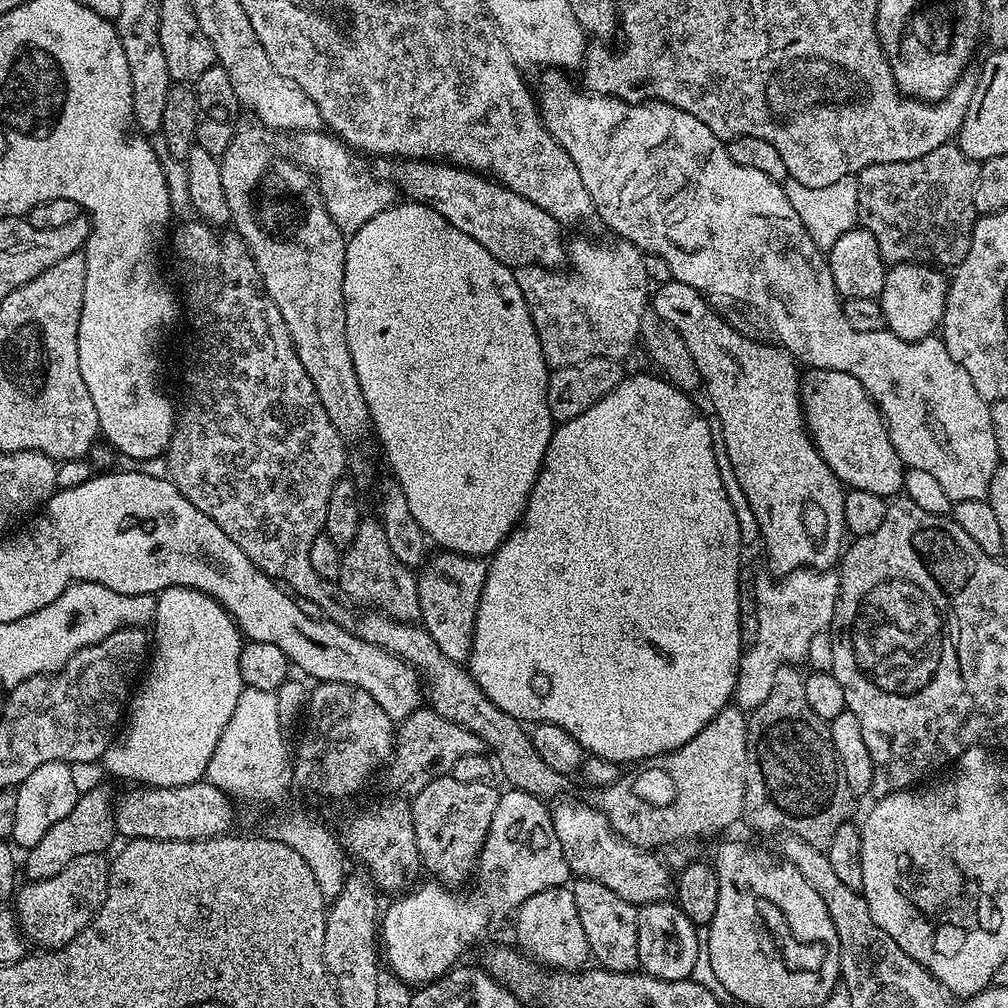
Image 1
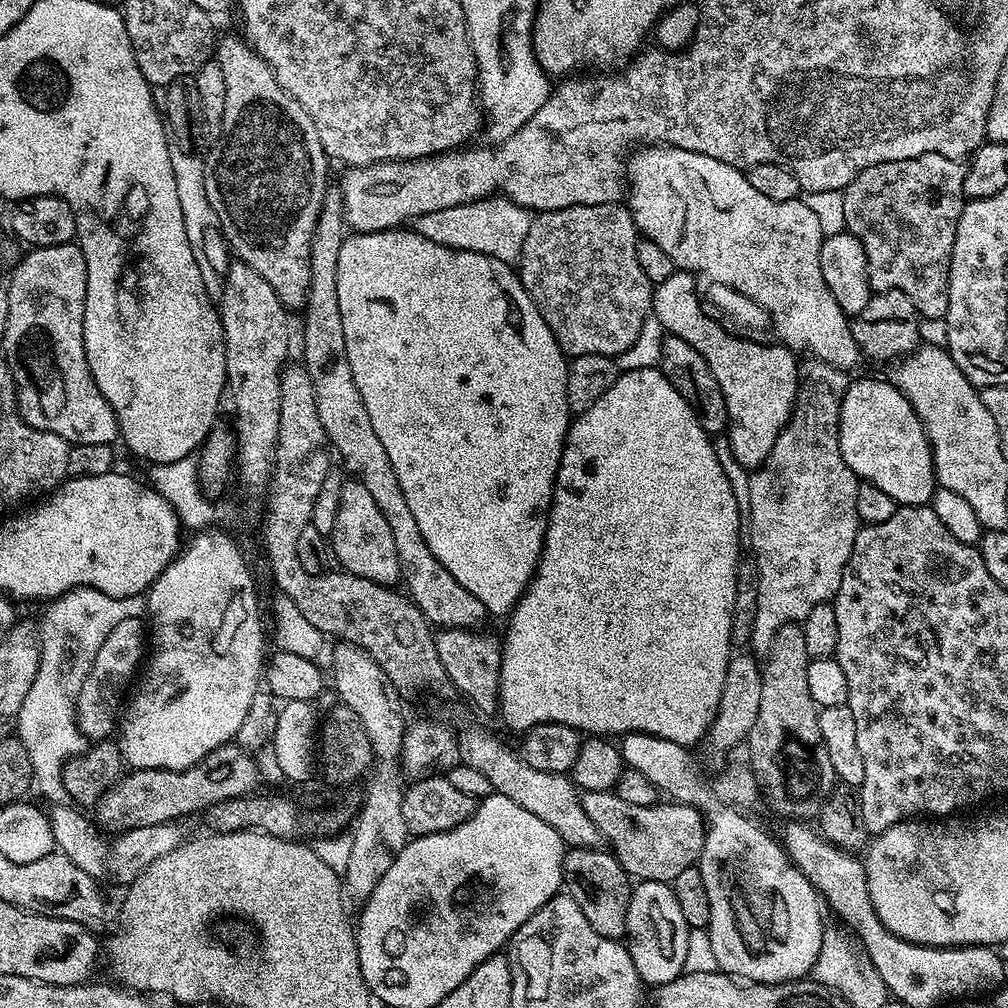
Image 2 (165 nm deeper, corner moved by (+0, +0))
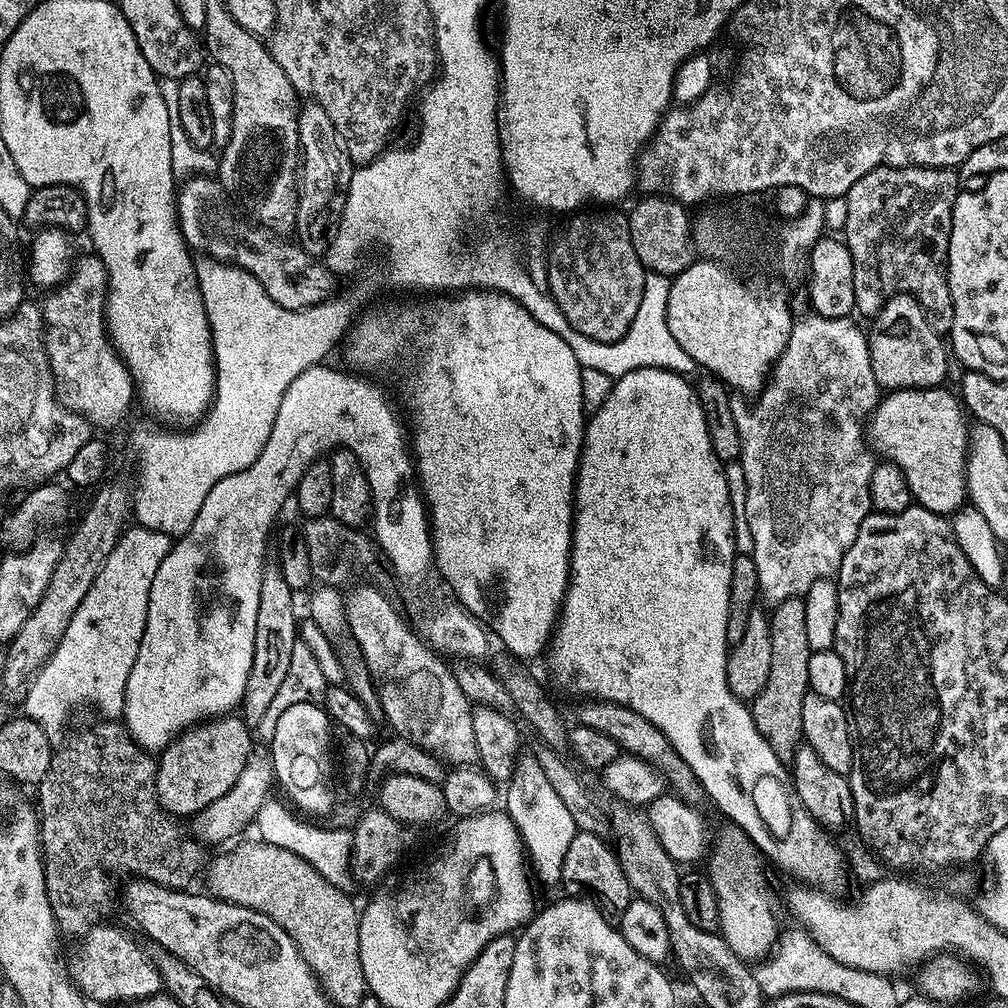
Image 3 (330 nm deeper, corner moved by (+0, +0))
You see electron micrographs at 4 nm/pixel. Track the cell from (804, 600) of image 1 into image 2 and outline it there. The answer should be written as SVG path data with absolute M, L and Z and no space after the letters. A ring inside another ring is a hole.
M808 358L799 365L798 383L796 385L796 405L792 408L792 416L788 419L788 425L781 430L770 454L764 459L763 464L749 475L750 482L750 514L746 517L746 536L752 539L751 555L758 562L758 614L754 614L754 634L750 645L751 651L756 654L766 654L774 642L774 636L782 626L793 622L803 622L806 614L814 610L814 606L835 601L836 591L842 582L844 567L848 565L850 554L854 550L856 535L860 533L861 523L858 518L858 486L861 481L846 466L846 462L840 453L840 403L846 394L850 383L850 376L843 368L836 368L815 358Z

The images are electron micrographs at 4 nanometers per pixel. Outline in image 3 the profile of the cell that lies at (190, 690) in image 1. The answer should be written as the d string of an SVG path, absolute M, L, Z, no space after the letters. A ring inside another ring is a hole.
M282 430L272 431L270 437L267 438L262 454L258 454L258 458L249 468L222 478L222 482L218 482L214 486L214 490L210 490L210 494L206 494L206 502L202 502L202 510L198 510L198 518L194 518L194 526L190 526L188 533L179 537L173 543L171 550L168 551L162 562L162 566L158 566L158 574L154 574L154 582L150 586L146 630L142 634L142 642L138 646L138 658L134 658L134 666L130 670L130 678L126 678L126 690L124 691L124 715L122 720L128 732L140 743L141 748L145 748L153 754L159 753L168 744L172 743L177 734L189 728L194 728L203 721L227 715L241 705L244 699L246 681L250 674L250 665L253 662L254 626L258 622L258 590L262 590L262 574L266 563L264 554L268 532L278 509L281 508L286 496L289 497L291 492L295 491L302 474L315 460L325 454L323 447L312 448L309 452L285 450L282 446Z

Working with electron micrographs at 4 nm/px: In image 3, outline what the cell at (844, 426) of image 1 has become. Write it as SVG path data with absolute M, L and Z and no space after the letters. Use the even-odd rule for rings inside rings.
M941 386L889 391L871 412L866 439L877 457L896 464L906 474L912 499L919 507L948 518L966 500L964 465L968 428L964 426L964 412L957 393L946 389Z

